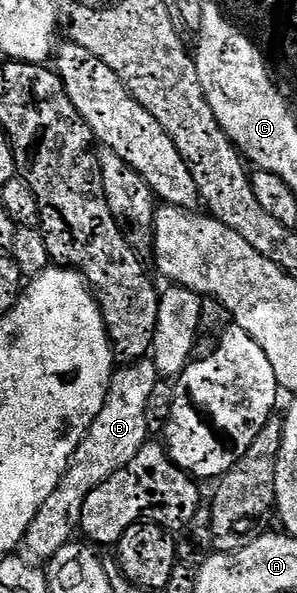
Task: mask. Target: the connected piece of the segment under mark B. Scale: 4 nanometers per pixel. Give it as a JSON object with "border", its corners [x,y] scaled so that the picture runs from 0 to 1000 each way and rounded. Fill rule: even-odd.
{"border":[[[505,604],[428,612],[374,632],[370,651],[357,658],[357,676],[343,681],[337,698],[323,698],[310,718],[290,727],[290,735],[236,774],[236,784],[209,801],[209,809],[175,826],[148,853],[135,853],[121,874],[108,874],[81,907],[57,921],[54,938],[81,949],[104,951],[104,960],[128,961],[165,951],[189,927],[239,916],[246,904],[236,902],[266,889],[276,855],[296,833],[310,833],[323,820],[347,816],[377,799],[391,799],[391,793],[424,786],[481,749],[495,747],[492,680],[519,661],[519,646],[535,646],[535,641],[532,626]]]}

